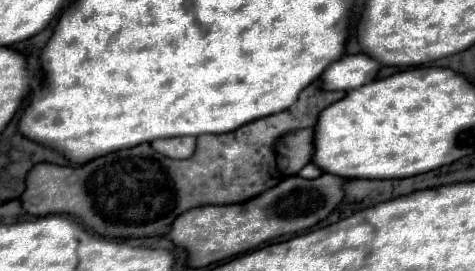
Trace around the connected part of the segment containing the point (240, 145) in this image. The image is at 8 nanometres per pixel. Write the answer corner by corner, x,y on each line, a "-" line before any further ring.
314,83
308,91
300,93
300,99
282,113
258,119
254,123
244,125
228,135
202,135
198,137
196,153
186,161
176,161
170,157
160,155
150,147
150,143
142,143
130,149
114,151
102,155
94,161
84,165
54,165
54,163
40,163
36,165
26,179
26,193
22,193
22,207
26,213
32,215
50,215
50,213
68,213
80,217
92,231
110,237
152,237
152,235
166,235
176,217
182,213
200,207
200,205
216,205
214,201
240,203
256,197
258,193
274,187
280,177
276,171
276,141
296,129
308,129
316,125
316,119
322,109
340,101
346,91
324,91
322,83

